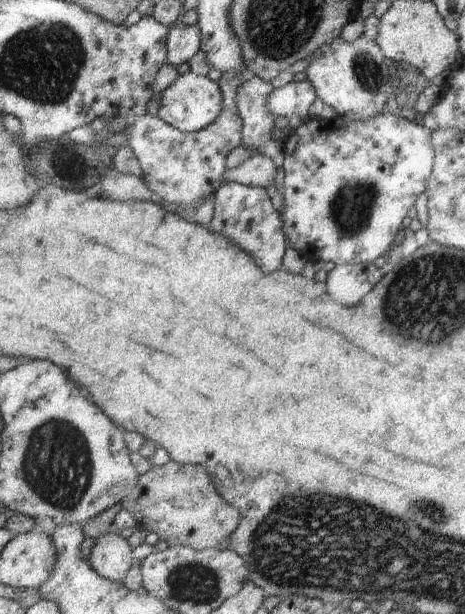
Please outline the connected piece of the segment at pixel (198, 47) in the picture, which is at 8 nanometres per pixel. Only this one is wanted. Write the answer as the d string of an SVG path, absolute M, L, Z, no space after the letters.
M178 22L171 26L167 41L168 62L176 67L183 62L189 62L202 50L200 26L195 23L190 26Z

